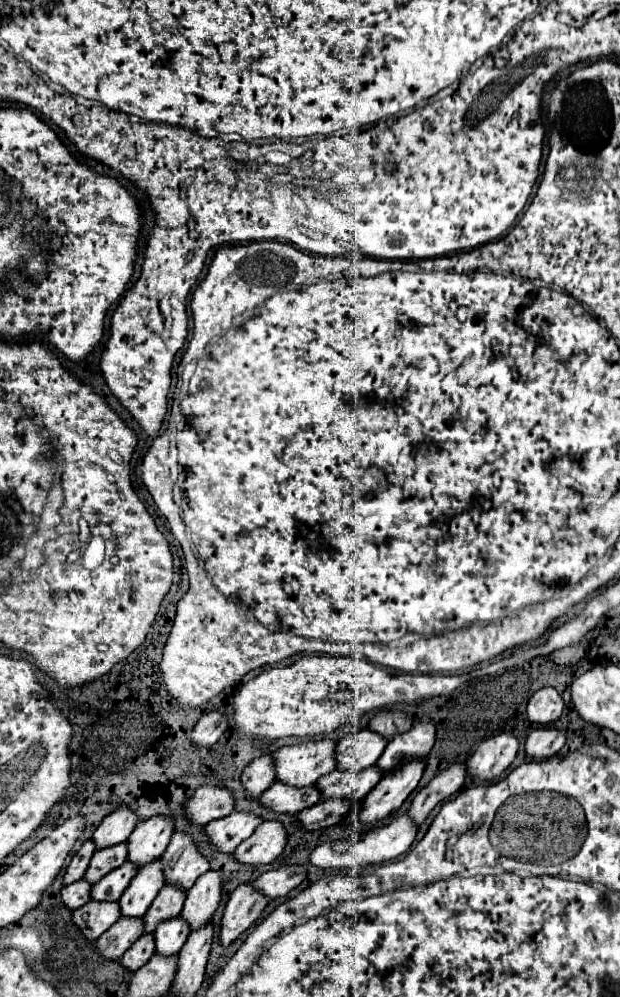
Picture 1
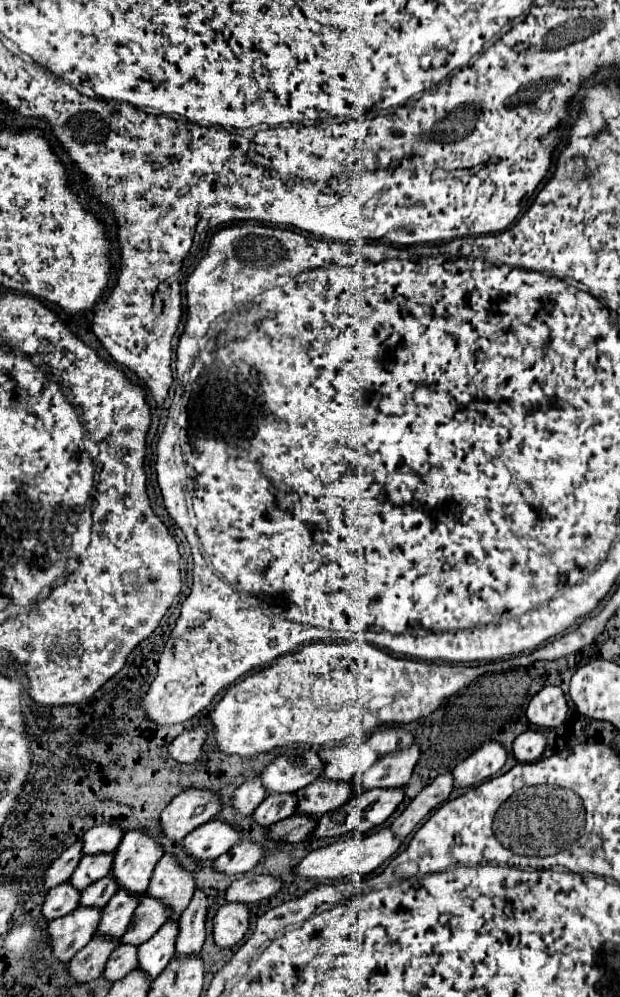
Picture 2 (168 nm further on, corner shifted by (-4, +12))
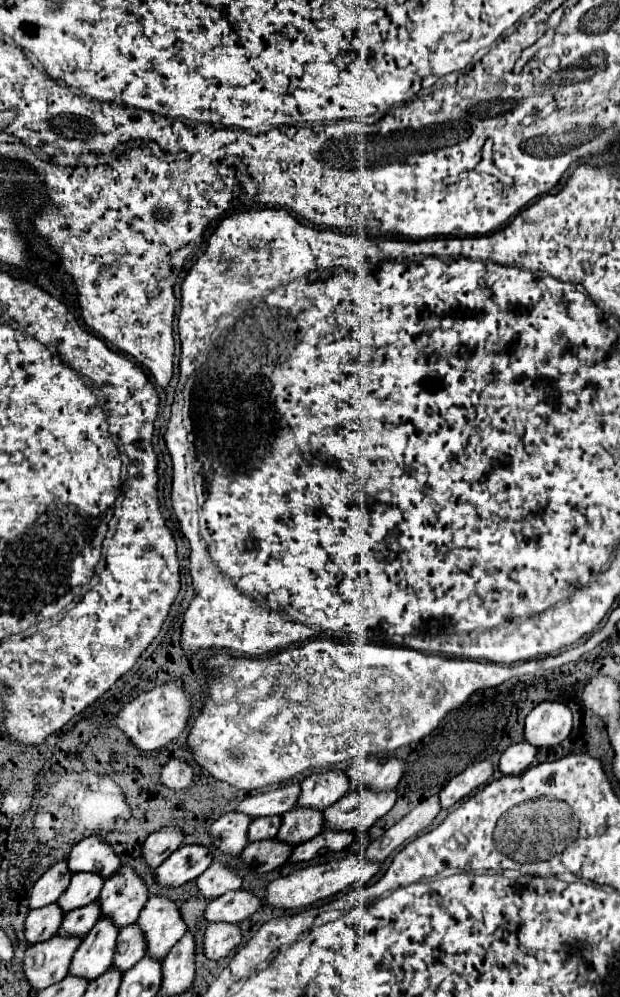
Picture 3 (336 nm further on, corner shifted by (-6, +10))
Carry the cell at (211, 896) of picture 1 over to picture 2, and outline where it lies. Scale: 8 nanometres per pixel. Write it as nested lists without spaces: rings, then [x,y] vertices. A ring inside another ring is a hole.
[[[195,894],[187,910],[183,912],[183,918],[179,918],[179,936],[175,942],[173,958],[197,956],[201,952],[201,946],[205,942],[205,916],[207,902],[203,902],[203,898]]]

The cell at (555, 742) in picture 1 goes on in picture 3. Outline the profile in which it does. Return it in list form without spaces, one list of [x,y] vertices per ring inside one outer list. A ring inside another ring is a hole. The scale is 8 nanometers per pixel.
[[[525,740],[519,744],[511,744],[499,760],[499,770],[503,774],[511,774],[511,776],[521,774],[531,766],[535,756],[537,756],[537,748],[533,744],[525,742]]]

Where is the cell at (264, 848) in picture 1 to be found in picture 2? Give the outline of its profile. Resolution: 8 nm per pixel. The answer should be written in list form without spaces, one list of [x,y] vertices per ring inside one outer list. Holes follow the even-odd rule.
[[[241,842],[231,848],[231,852],[225,852],[213,862],[213,868],[221,874],[235,876],[235,874],[245,874],[249,872],[259,860],[263,858],[261,846],[255,842]]]

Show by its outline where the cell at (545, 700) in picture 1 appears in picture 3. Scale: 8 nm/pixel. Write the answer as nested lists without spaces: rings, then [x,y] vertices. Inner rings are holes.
[[[539,702],[525,718],[525,740],[533,746],[557,746],[571,732],[571,710],[563,702]]]

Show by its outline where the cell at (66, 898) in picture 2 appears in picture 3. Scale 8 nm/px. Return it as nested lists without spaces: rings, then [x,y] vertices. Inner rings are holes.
[[[47,904],[45,908],[35,908],[27,914],[25,920],[25,938],[29,944],[35,942],[43,942],[49,936],[57,934],[61,920],[63,920],[63,912],[59,908],[59,904]]]

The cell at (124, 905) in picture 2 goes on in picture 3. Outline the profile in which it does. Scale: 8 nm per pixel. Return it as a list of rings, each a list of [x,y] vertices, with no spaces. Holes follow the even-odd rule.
[[[97,920],[97,924],[91,928],[91,932],[81,940],[81,946],[77,948],[69,974],[81,976],[87,980],[95,980],[101,976],[111,964],[113,964],[113,948],[117,940],[119,928],[113,928],[109,920]]]

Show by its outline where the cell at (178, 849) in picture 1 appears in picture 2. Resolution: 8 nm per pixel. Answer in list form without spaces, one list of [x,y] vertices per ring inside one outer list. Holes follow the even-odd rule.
[[[165,854],[153,870],[147,896],[163,902],[171,910],[169,920],[175,922],[189,906],[193,892],[195,892],[195,882],[191,882],[191,872],[183,870],[177,864],[175,856]]]

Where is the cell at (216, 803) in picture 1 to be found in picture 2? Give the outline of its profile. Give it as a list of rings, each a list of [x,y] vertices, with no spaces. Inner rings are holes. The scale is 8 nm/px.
[[[183,790],[171,800],[171,804],[161,814],[161,832],[173,840],[181,842],[191,830],[209,822],[221,810],[221,800],[209,790]]]

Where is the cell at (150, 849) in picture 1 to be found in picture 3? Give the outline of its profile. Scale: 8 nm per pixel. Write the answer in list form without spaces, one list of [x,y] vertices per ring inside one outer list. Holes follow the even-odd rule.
[[[121,864],[121,868],[105,880],[99,896],[103,916],[113,918],[119,928],[137,920],[145,900],[149,900],[147,884],[131,864]]]

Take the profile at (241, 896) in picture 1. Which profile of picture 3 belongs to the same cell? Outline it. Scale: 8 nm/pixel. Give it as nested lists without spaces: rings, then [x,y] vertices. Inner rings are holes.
[[[209,924],[205,932],[205,954],[211,960],[225,958],[241,942],[239,924]]]

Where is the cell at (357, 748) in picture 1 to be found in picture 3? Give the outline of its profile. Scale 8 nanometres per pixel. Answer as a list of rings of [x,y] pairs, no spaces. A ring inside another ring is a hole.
[[[319,770],[301,782],[301,796],[297,804],[325,810],[347,792],[349,780],[345,780],[343,770]]]

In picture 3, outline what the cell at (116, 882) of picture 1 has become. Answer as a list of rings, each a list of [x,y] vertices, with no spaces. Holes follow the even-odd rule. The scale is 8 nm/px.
[[[97,900],[93,904],[87,904],[85,908],[75,908],[73,912],[65,914],[59,934],[85,936],[93,928],[93,924],[99,920],[99,916],[101,916],[101,908],[97,908]]]

